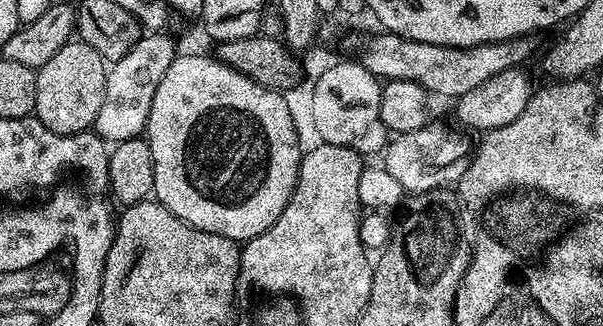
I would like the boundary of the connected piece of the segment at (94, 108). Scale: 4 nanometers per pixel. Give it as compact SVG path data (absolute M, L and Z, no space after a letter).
M75 38L62 44L35 73L37 98L34 115L46 128L62 136L88 131L101 111L101 102L105 102L108 67L108 61L82 40Z

